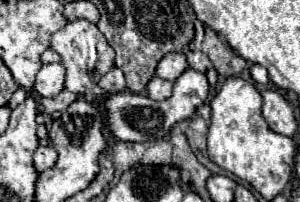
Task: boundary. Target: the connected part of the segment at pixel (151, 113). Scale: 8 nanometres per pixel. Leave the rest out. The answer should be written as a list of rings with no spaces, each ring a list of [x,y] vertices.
[[[188,68],[176,82],[174,82],[174,92],[168,100],[162,100],[162,102],[156,102],[152,98],[148,98],[146,94],[136,94],[136,92],[116,92],[116,94],[106,94],[104,96],[104,102],[102,106],[106,108],[106,114],[108,114],[108,122],[106,122],[106,128],[110,130],[110,134],[116,138],[116,140],[122,140],[122,142],[150,142],[150,140],[160,140],[168,134],[168,130],[184,120],[184,118],[190,118],[196,108],[200,104],[204,104],[206,96],[208,96],[208,80],[202,72],[198,70],[192,70]]]

